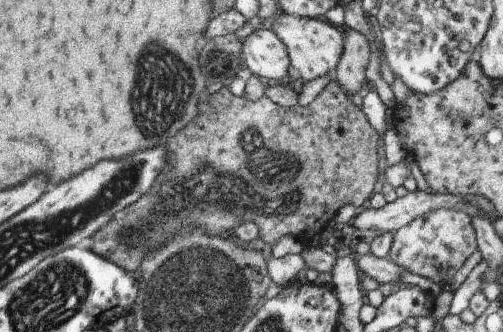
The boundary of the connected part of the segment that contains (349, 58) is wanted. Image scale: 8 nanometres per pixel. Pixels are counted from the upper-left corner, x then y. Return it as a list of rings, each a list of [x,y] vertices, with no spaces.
[[[349,27],[343,29],[343,53],[335,67],[335,83],[347,93],[361,93],[365,83],[365,67],[369,61],[369,43],[367,39]]]

